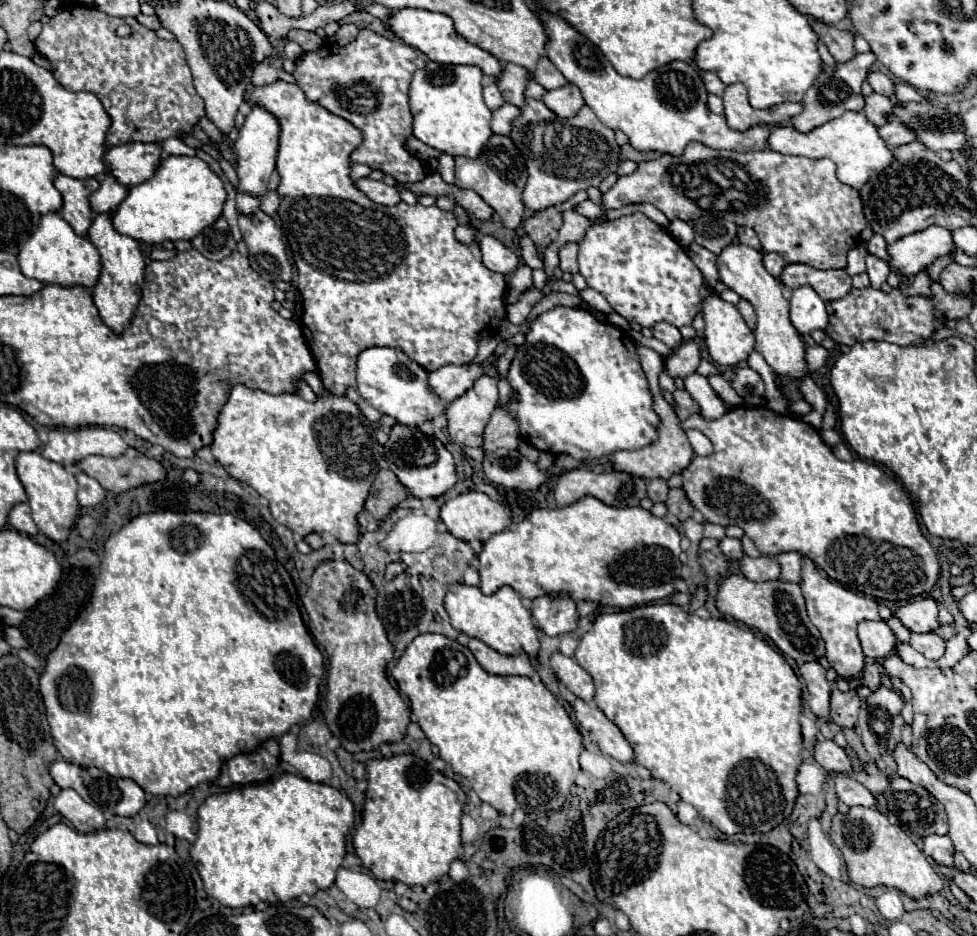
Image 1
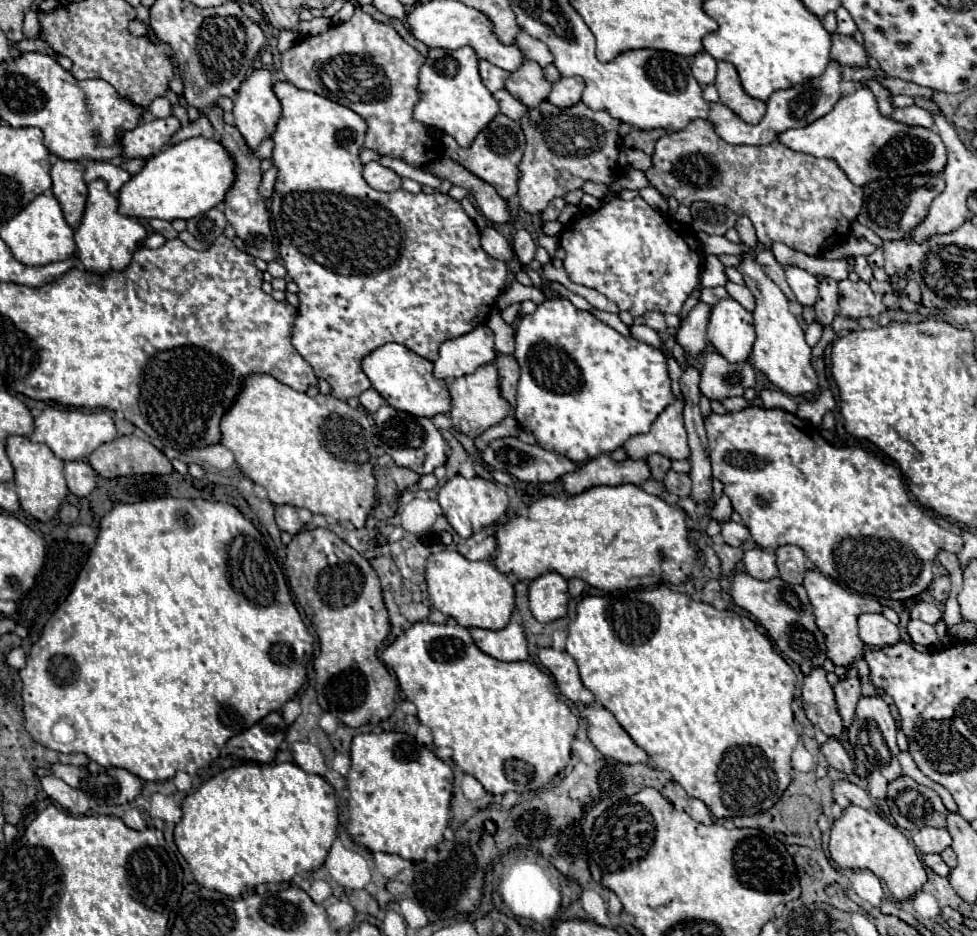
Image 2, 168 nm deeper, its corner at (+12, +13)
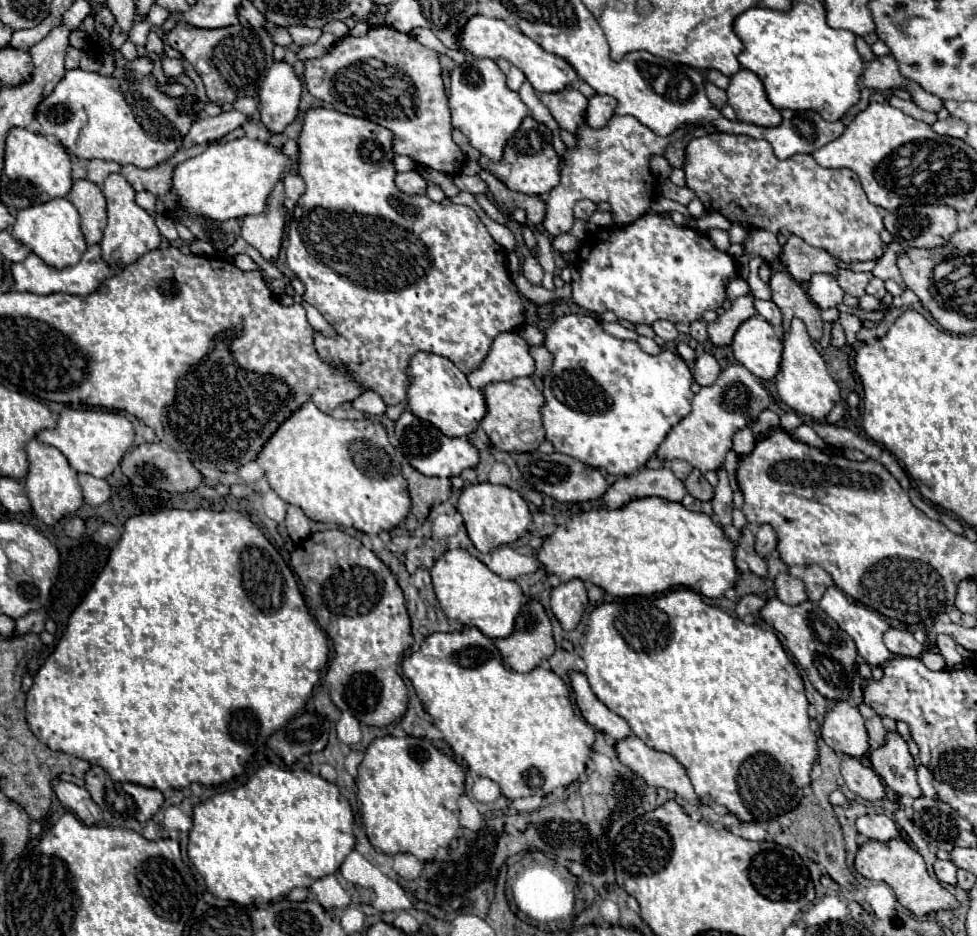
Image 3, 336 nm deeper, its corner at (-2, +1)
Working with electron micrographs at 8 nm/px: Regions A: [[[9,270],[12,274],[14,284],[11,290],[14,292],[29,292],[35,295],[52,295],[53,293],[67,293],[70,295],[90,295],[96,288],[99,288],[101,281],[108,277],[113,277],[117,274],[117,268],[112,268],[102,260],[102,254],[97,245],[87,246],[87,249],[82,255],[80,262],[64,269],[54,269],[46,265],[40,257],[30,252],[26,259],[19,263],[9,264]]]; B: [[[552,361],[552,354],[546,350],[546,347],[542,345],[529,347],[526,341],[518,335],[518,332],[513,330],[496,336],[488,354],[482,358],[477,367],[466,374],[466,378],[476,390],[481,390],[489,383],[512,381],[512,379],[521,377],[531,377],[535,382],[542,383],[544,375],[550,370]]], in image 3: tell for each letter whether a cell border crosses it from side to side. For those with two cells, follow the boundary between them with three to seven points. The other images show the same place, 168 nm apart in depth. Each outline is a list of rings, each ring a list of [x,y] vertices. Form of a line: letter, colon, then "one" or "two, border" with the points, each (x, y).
A: one
B: two, border (529, 347), (529, 355), (534, 364), (531, 376)

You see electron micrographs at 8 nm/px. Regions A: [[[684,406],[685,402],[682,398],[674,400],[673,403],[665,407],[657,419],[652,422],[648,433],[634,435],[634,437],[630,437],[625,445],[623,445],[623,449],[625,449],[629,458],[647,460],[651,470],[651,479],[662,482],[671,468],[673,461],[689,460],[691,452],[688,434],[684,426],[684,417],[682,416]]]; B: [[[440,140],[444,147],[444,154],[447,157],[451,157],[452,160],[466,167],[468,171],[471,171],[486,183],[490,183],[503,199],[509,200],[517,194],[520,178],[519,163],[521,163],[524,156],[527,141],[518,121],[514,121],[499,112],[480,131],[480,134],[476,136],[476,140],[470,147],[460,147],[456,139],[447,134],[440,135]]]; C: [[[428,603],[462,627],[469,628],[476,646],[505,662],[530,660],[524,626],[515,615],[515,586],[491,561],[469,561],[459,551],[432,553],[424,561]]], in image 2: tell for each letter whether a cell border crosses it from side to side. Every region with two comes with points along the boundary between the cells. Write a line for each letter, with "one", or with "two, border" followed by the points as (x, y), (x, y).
A: two, border (647, 459), (650, 454), (657, 452), (667, 456), (672, 461)
B: one
C: two, border (512, 617), (504, 626), (495, 630), (473, 626), (469, 628)

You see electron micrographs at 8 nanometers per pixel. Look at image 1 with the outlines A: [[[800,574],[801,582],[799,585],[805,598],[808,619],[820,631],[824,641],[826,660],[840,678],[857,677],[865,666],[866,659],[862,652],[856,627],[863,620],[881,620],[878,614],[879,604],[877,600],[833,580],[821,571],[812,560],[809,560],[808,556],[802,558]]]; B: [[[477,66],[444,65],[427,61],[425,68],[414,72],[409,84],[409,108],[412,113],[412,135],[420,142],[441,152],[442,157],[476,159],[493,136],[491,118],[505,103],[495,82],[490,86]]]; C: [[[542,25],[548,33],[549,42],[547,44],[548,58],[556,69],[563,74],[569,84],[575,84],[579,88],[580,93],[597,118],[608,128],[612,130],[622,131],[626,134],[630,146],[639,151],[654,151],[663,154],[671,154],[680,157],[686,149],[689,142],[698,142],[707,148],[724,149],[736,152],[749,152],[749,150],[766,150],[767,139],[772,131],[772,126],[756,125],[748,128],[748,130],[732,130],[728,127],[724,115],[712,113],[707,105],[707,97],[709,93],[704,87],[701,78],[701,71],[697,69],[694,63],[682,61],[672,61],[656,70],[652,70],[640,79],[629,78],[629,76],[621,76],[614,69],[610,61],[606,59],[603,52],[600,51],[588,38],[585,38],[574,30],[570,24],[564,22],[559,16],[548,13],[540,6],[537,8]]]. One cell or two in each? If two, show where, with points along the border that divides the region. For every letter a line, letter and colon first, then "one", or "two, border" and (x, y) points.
A: one
B: two, border (484, 83), (482, 99), (492, 113)
C: one

